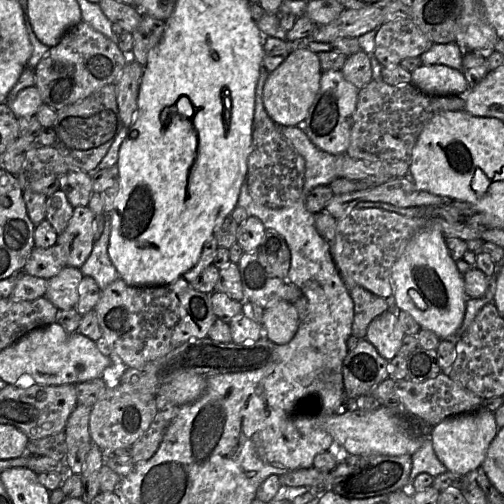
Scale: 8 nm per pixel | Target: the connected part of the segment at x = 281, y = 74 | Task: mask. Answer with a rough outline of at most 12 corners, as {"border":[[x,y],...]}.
{"border":[[290,53],[263,103],[279,127],[302,126],[322,74],[318,55]]}

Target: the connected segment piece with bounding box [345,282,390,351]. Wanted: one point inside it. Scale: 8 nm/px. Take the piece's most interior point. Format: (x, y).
(367, 306)

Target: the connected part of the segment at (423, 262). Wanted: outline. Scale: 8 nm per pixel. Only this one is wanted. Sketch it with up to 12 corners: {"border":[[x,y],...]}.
{"border":[[440,231],[415,234],[391,270],[392,298],[441,340],[466,310]]}

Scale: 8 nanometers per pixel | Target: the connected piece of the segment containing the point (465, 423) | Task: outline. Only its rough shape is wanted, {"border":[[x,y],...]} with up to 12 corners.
{"border":[[480,408],[431,427],[448,471],[481,467],[498,430]]}

